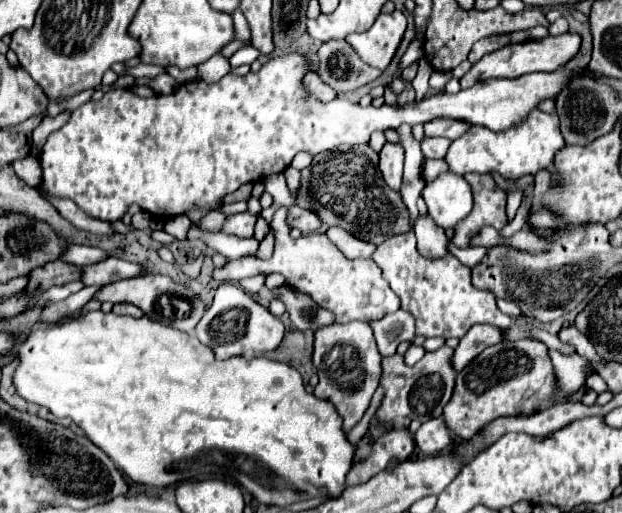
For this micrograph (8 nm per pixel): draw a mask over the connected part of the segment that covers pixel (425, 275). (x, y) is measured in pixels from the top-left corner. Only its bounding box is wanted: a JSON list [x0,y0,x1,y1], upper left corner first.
[373,230,513,338]

